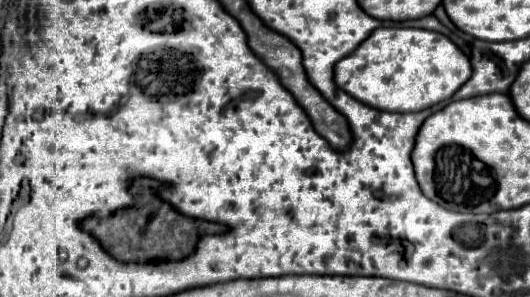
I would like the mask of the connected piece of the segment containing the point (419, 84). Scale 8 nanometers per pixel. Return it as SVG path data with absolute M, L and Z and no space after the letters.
M376 28L368 40L334 66L334 82L340 90L386 112L418 112L448 100L470 74L470 60L454 42L422 28Z

